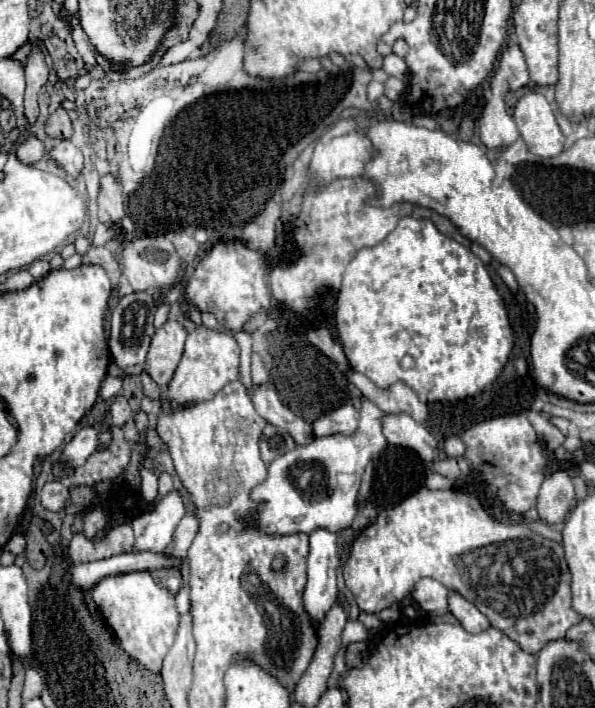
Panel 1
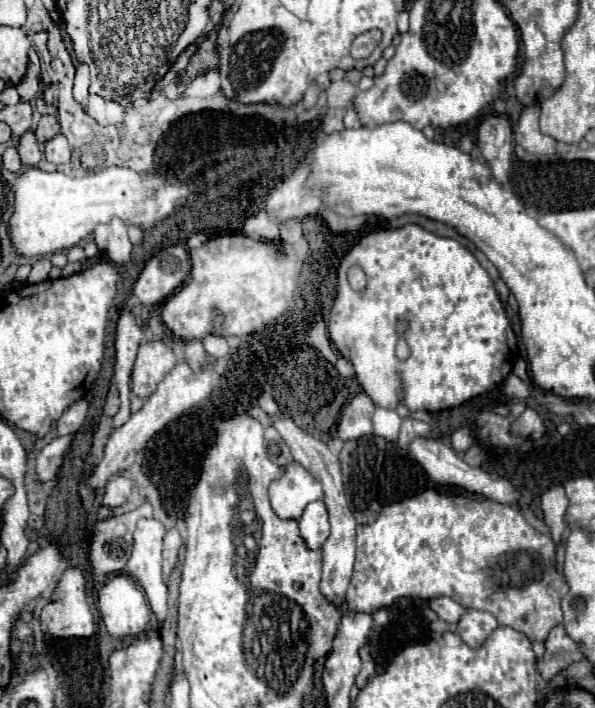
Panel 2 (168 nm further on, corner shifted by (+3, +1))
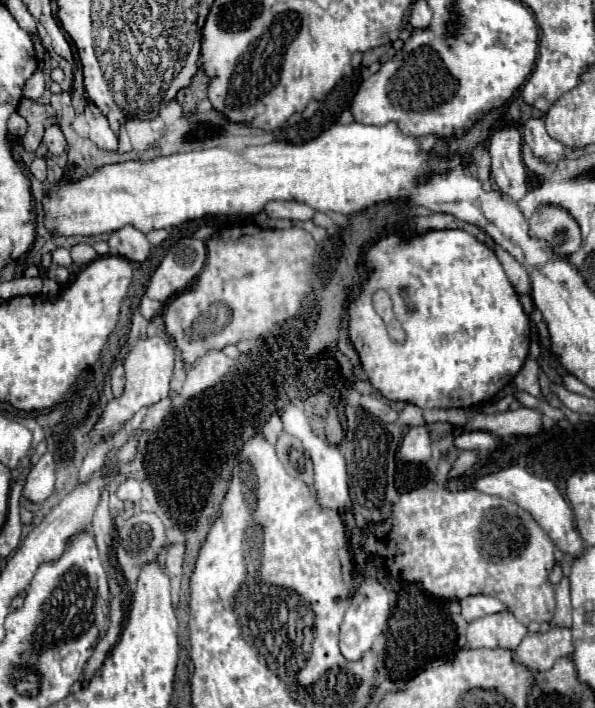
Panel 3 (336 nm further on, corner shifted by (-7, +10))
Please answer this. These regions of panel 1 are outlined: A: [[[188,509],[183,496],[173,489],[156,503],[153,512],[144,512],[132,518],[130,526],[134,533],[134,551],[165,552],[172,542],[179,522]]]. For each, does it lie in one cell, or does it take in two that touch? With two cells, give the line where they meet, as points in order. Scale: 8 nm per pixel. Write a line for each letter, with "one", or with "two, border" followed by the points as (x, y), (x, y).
A: one

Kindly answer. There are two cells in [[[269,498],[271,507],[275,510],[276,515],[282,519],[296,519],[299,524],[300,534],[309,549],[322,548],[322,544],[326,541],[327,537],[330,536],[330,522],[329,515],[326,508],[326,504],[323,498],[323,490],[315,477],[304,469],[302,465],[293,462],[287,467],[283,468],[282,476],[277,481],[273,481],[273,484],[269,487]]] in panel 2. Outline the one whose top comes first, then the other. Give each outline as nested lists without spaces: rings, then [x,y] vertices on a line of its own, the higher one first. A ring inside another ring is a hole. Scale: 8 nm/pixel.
[[[293,462],[284,467],[280,479],[270,485],[269,498],[278,517],[298,520],[308,503],[323,498],[323,490],[307,469]]]
[[[324,500],[311,501],[297,520],[300,534],[309,549],[322,548],[330,536],[329,515]]]

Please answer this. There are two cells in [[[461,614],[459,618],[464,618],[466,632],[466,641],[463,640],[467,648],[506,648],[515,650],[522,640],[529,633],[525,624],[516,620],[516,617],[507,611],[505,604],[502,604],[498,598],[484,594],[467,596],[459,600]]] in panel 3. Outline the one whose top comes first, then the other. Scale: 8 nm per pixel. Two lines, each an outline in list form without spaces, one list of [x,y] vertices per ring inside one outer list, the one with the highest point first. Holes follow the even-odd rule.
[[[484,594],[467,596],[459,600],[459,604],[462,606],[459,618],[464,618],[464,624],[496,612],[507,611],[505,604],[502,604],[498,598]]]
[[[508,611],[483,616],[465,624],[465,627],[468,632],[463,643],[467,648],[515,650],[529,633],[527,626]]]

